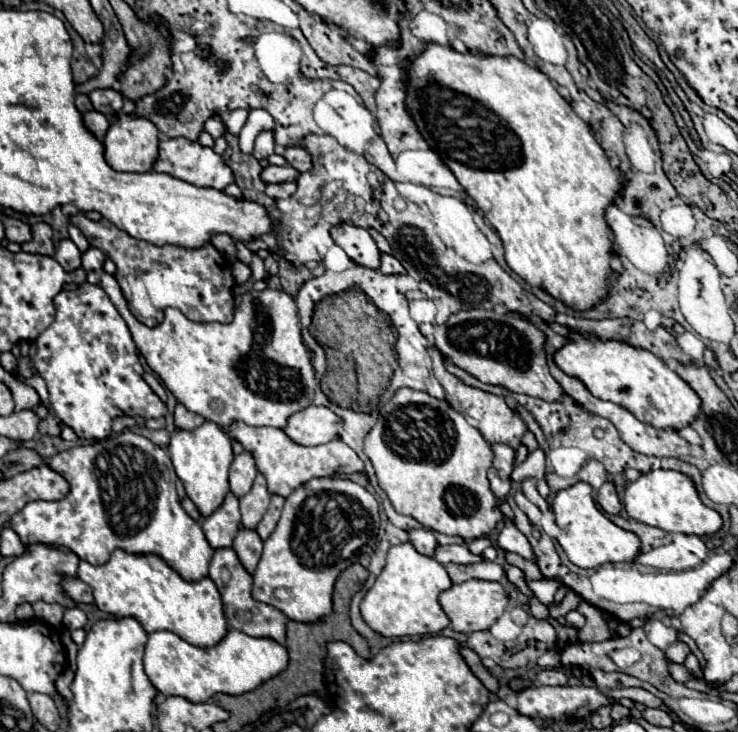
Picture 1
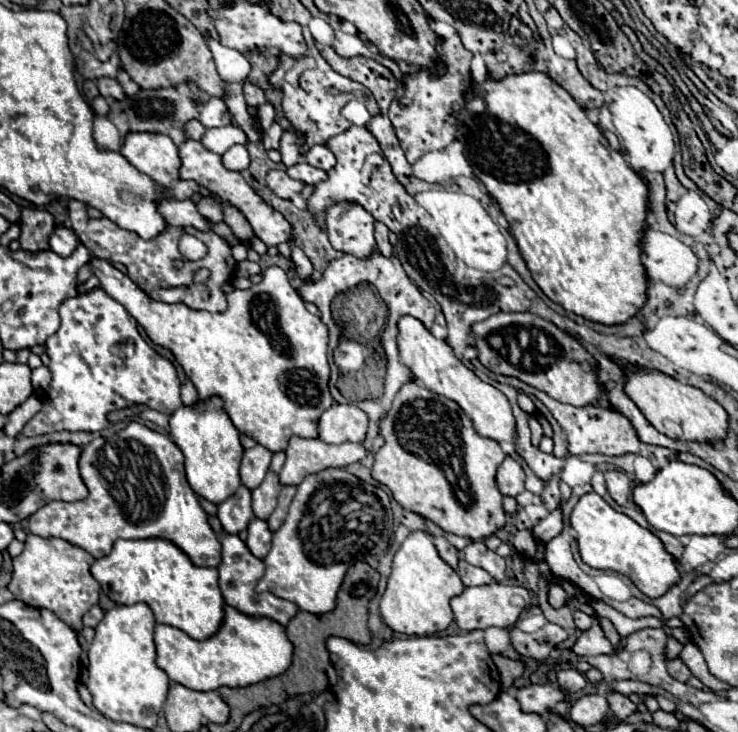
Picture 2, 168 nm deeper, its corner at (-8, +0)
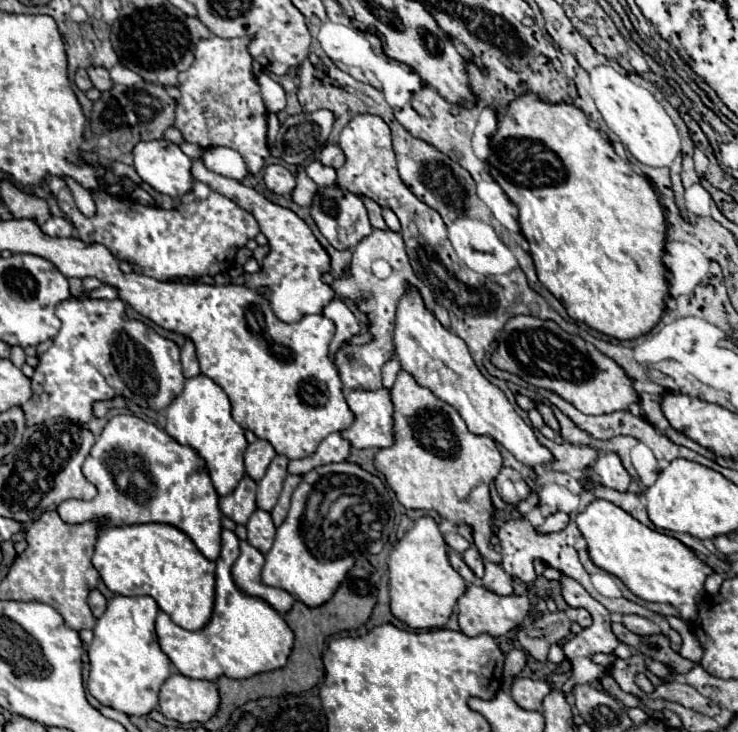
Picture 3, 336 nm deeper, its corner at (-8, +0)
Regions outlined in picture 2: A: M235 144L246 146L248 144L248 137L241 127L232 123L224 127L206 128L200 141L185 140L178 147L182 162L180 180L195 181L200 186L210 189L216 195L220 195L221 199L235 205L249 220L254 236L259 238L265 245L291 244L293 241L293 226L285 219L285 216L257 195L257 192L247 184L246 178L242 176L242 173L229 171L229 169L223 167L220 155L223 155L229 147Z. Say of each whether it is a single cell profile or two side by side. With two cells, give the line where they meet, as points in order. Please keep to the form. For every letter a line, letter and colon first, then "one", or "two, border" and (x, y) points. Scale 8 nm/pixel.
A: two, border (199, 142), (208, 150), (219, 155)

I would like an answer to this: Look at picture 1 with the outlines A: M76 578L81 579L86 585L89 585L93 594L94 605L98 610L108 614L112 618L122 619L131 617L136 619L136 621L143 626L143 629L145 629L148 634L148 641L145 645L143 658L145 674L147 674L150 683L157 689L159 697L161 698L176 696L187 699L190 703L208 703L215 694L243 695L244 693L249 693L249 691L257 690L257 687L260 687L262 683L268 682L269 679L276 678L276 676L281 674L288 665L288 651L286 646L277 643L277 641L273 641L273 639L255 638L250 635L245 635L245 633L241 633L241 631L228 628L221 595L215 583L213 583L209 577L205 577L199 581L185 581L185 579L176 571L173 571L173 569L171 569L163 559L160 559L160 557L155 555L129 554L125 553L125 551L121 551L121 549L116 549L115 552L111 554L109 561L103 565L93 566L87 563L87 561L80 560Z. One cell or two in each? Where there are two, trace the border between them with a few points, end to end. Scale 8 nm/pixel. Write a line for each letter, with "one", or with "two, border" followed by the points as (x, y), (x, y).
A: two, border (229, 628), (218, 642), (206, 647), (192, 644), (170, 630), (154, 630), (148, 634)

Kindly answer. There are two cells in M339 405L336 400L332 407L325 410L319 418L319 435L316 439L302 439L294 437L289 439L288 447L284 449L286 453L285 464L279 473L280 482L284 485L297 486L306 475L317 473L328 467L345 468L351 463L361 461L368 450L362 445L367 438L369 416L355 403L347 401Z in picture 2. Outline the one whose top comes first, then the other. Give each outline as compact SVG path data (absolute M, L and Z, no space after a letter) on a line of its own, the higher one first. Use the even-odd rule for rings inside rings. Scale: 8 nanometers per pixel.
M336 400L319 418L318 439L329 444L364 443L367 438L369 416L355 403L339 405Z
M289 439L285 464L279 473L280 482L284 485L297 486L306 475L317 473L328 467L345 468L351 463L361 461L368 450L362 443L329 444L321 439Z

